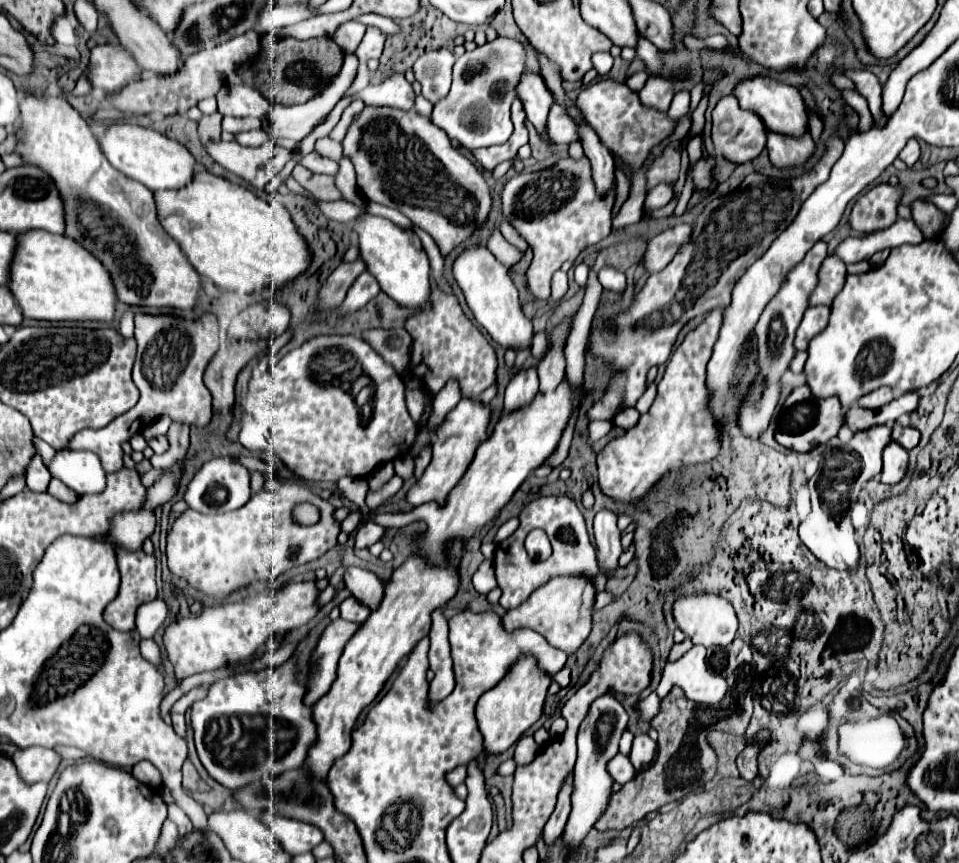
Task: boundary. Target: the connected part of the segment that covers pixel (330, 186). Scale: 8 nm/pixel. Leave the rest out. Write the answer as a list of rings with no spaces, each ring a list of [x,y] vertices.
[[[296,165],[294,171],[292,171],[292,177],[302,187],[306,187],[310,193],[314,193],[314,197],[318,197],[318,199],[324,199],[324,201],[344,199],[342,193],[340,193],[340,189],[334,183],[334,177],[330,177],[330,175],[316,175],[316,173],[308,171],[306,167]]]

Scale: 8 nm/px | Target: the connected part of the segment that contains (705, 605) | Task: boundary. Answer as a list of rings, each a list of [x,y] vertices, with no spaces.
[[[686,595],[686,597],[680,597],[674,603],[674,619],[676,619],[676,625],[686,633],[686,637],[692,639],[694,645],[726,647],[736,639],[736,633],[738,633],[738,617],[732,609],[732,605],[718,595]]]

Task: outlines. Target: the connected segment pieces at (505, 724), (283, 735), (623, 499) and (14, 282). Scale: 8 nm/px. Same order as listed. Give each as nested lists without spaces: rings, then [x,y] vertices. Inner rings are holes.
[[[524,657],[514,663],[514,667],[506,675],[506,679],[502,679],[494,689],[486,691],[480,697],[480,701],[476,705],[476,719],[478,719],[478,729],[484,737],[486,755],[504,753],[510,745],[514,745],[520,739],[520,735],[528,727],[532,727],[540,719],[550,681],[552,679],[536,667],[534,657]]]
[[[294,659],[284,665],[270,667],[254,673],[240,673],[234,677],[218,679],[212,683],[208,695],[192,705],[192,729],[196,751],[210,773],[220,785],[228,789],[240,789],[254,781],[260,781],[272,773],[284,773],[300,767],[306,759],[306,751],[316,739],[316,725],[312,721],[310,707],[304,707],[304,687],[294,679]]]
[[[712,309],[706,319],[692,329],[672,353],[666,373],[658,383],[658,395],[648,413],[640,415],[634,429],[612,439],[598,455],[600,491],[618,503],[638,505],[668,471],[682,471],[684,465],[712,461],[720,451],[716,425],[706,409],[708,391],[704,385],[706,363],[722,325],[722,309]]]
[[[28,231],[26,235],[18,235],[18,249],[12,261],[12,275],[10,275],[10,289],[14,293],[16,303],[30,319],[40,321],[100,321],[106,325],[114,323],[114,309],[116,309],[116,291],[112,277],[100,265],[86,247],[74,243],[72,237],[66,235],[52,235],[48,231]]]

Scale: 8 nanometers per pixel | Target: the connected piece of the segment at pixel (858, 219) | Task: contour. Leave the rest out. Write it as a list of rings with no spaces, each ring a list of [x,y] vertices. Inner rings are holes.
[[[888,183],[876,185],[864,193],[850,215],[850,225],[860,233],[872,233],[890,227],[896,221],[900,189]]]

